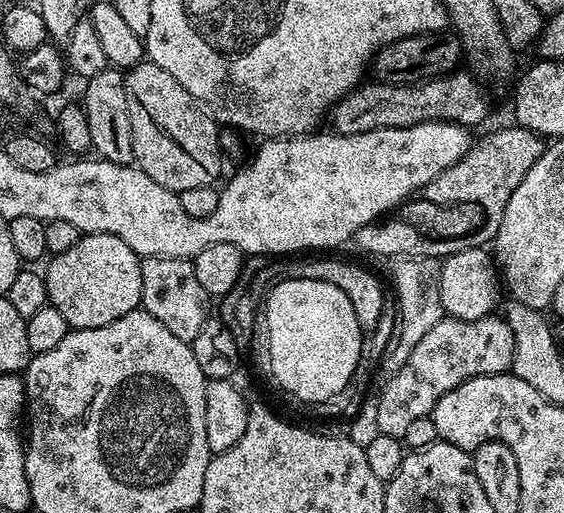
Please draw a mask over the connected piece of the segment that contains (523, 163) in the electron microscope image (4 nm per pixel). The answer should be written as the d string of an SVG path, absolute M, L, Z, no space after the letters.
M521 126L502 128L482 141L471 143L468 154L460 158L448 170L441 172L432 182L428 182L421 193L413 197L418 204L437 208L460 208L468 206L476 211L476 219L468 234L447 234L443 238L446 248L481 248L489 245L500 230L500 218L504 218L504 206L512 198L512 190L520 186L524 174L532 170L536 158L546 149L547 141L537 132Z

